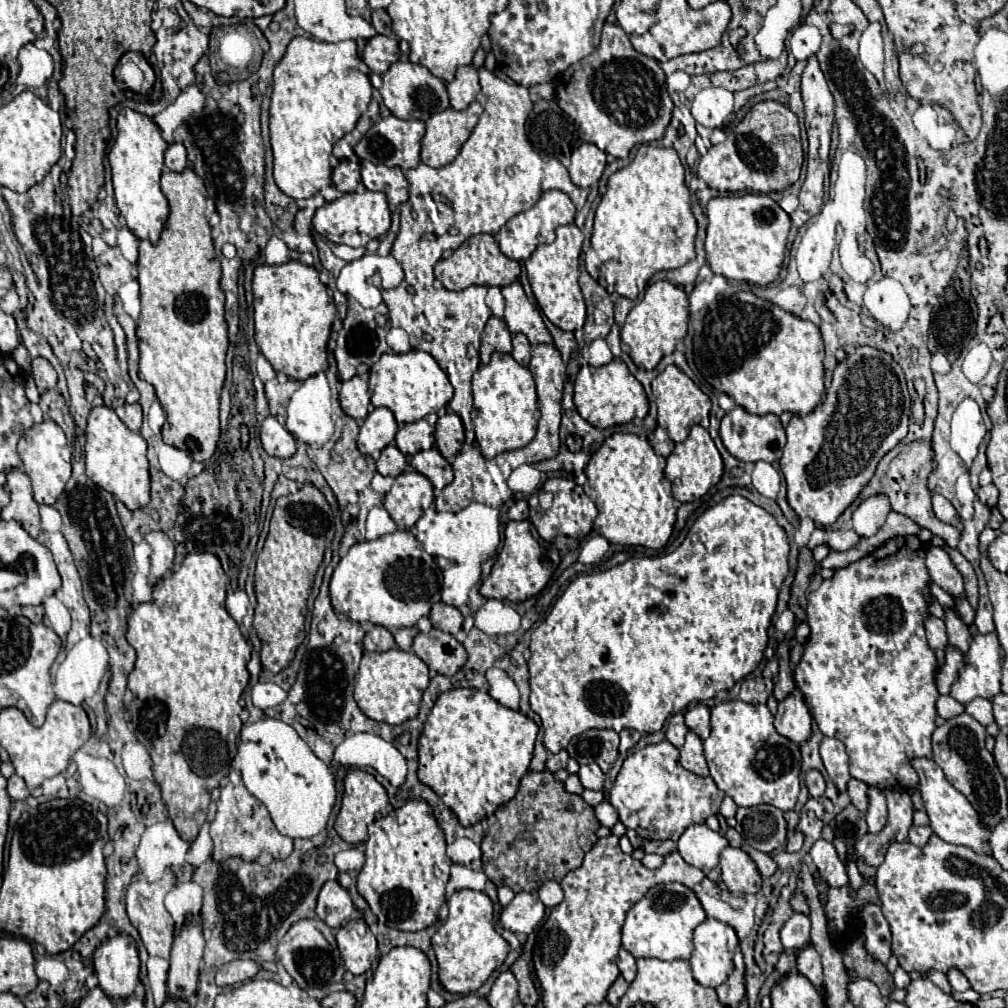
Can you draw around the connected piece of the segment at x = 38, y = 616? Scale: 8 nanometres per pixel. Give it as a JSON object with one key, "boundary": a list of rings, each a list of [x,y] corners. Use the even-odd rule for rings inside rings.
{"boundary":[[[42,605],[22,607],[22,615],[28,617],[32,623],[42,623],[42,619],[44,619],[44,607],[42,607]]]}

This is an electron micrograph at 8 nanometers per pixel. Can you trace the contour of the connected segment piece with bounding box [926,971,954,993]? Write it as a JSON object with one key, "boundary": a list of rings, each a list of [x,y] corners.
{"boundary":[[[930,971],[930,973],[926,973],[926,977],[928,977],[928,979],[932,979],[932,981],[934,981],[934,983],[936,983],[936,985],[938,985],[938,987],[944,991],[944,993],[954,993],[944,973],[938,973],[938,971]]]}

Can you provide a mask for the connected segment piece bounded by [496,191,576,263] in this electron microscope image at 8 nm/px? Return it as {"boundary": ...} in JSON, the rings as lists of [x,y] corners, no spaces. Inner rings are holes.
{"boundary":[[[546,191],[532,209],[528,209],[524,213],[518,213],[516,217],[512,217],[500,229],[500,233],[496,237],[498,245],[500,245],[500,251],[506,257],[522,263],[522,261],[526,261],[534,253],[534,249],[538,245],[554,241],[556,227],[560,227],[560,225],[572,225],[574,223],[574,215],[576,215],[576,207],[574,207],[572,199],[566,193],[562,193],[562,191]]]}

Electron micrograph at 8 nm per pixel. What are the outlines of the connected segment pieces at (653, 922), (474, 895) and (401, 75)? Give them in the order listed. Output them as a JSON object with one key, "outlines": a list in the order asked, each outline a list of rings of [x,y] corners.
{"outlines":[[[[666,883],[652,887],[630,911],[622,927],[622,947],[636,959],[656,957],[664,961],[688,959],[692,955],[692,931],[706,919],[706,913],[688,887]]],[[[456,891],[448,899],[448,919],[438,927],[432,937],[432,947],[438,959],[438,979],[448,993],[468,995],[478,991],[486,979],[504,963],[508,955],[508,943],[492,927],[492,901],[482,891]]],[[[398,61],[382,75],[382,79],[384,79],[384,85],[380,87],[382,101],[390,109],[390,113],[398,119],[428,121],[434,113],[442,113],[450,107],[446,85],[422,65],[414,65],[410,61]]]]}

